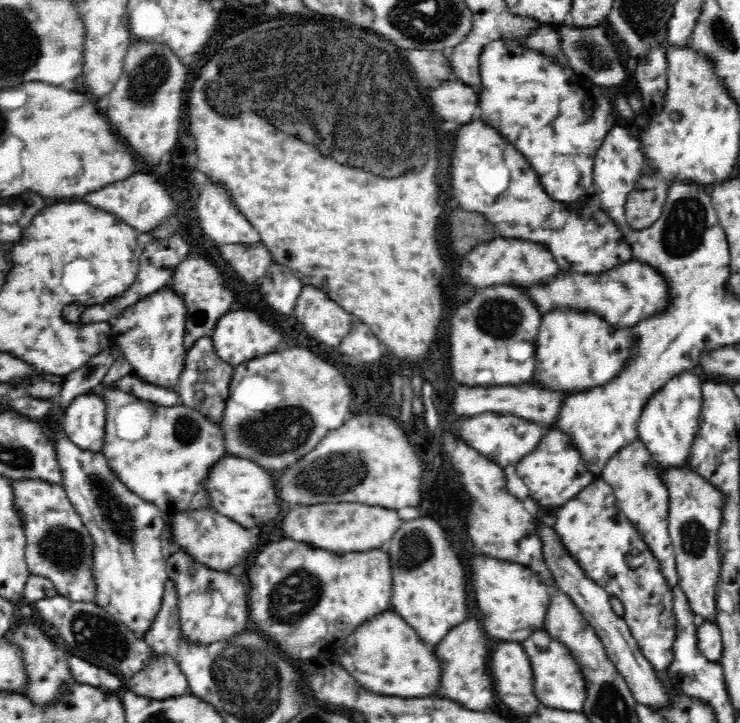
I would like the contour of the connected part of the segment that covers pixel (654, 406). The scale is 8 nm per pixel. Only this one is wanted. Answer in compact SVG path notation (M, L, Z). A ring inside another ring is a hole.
M686 370L680 376L668 380L666 386L656 392L642 410L637 436L646 445L651 460L662 471L670 471L670 468L689 468L694 440L700 432L702 384L698 375Z

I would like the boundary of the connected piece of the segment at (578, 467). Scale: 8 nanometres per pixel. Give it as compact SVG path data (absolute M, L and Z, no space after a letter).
M558 428L546 430L536 448L530 454L523 456L515 468L518 476L530 488L530 496L544 506L563 505L566 500L574 498L583 488L600 478L600 474L594 473L586 465L586 459L576 447L574 437L564 429Z

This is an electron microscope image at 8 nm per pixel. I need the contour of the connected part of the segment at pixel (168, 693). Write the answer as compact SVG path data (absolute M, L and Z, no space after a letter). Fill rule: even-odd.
M160 654L156 662L129 679L130 690L150 699L162 701L189 692L186 677L180 673L175 662L163 654Z

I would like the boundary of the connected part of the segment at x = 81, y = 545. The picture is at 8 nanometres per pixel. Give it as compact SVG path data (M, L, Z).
M12 482L16 505L24 514L25 559L32 575L50 579L58 594L72 602L95 602L94 539L70 501L62 482Z

